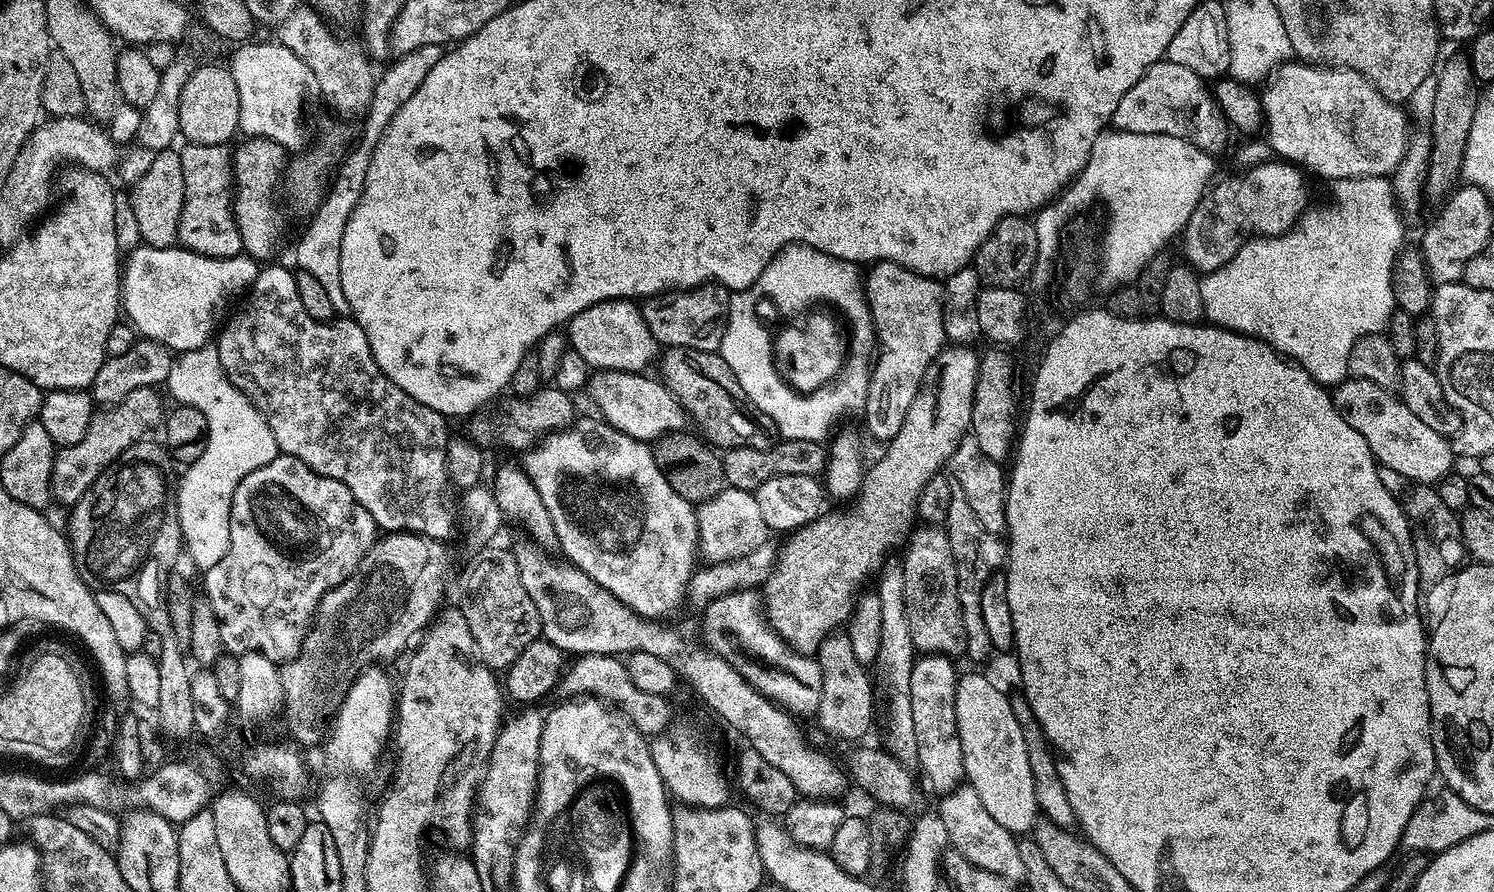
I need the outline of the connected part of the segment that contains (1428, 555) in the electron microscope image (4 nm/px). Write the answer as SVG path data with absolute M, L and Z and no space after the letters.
M1383 466L1378 467L1378 478L1382 478L1382 486L1386 486L1386 490L1398 494L1402 510L1412 525L1412 545L1421 585L1436 584L1444 579L1447 581L1466 560L1459 515L1442 503L1433 485L1411 483L1402 474L1398 474L1398 470Z

